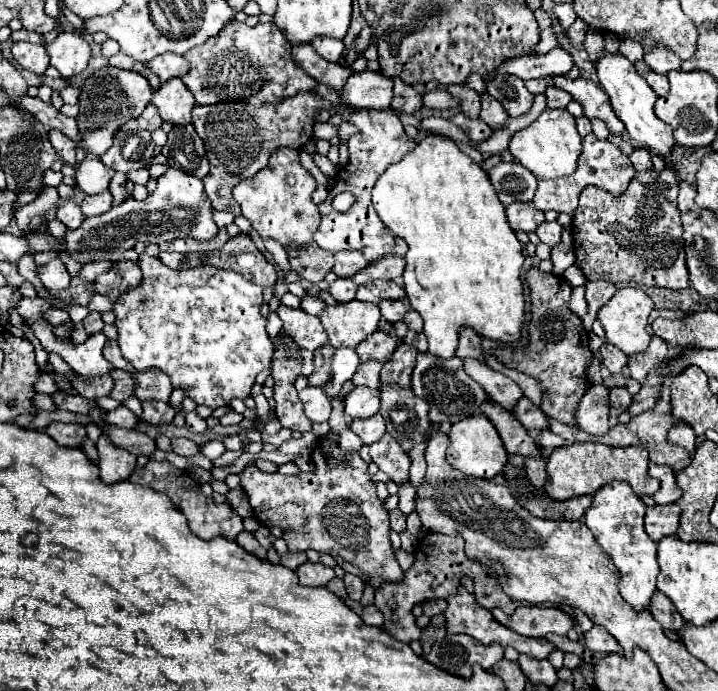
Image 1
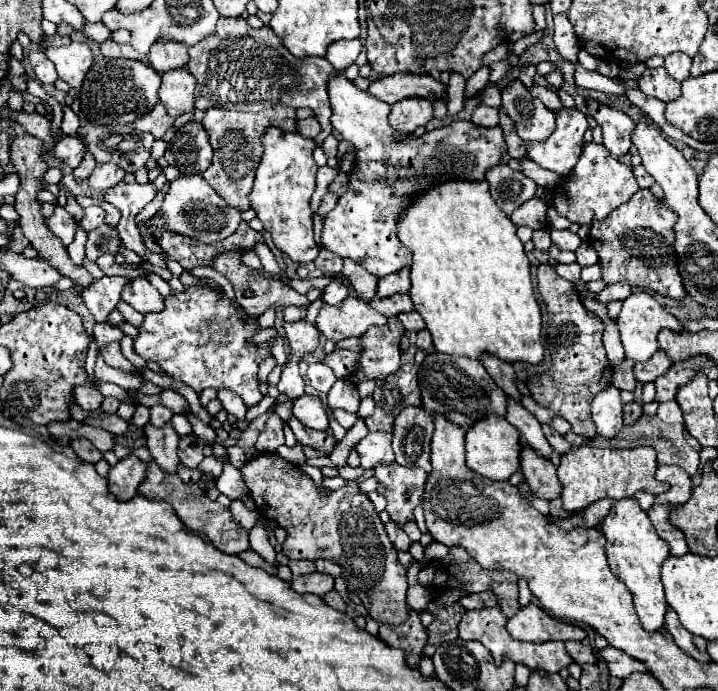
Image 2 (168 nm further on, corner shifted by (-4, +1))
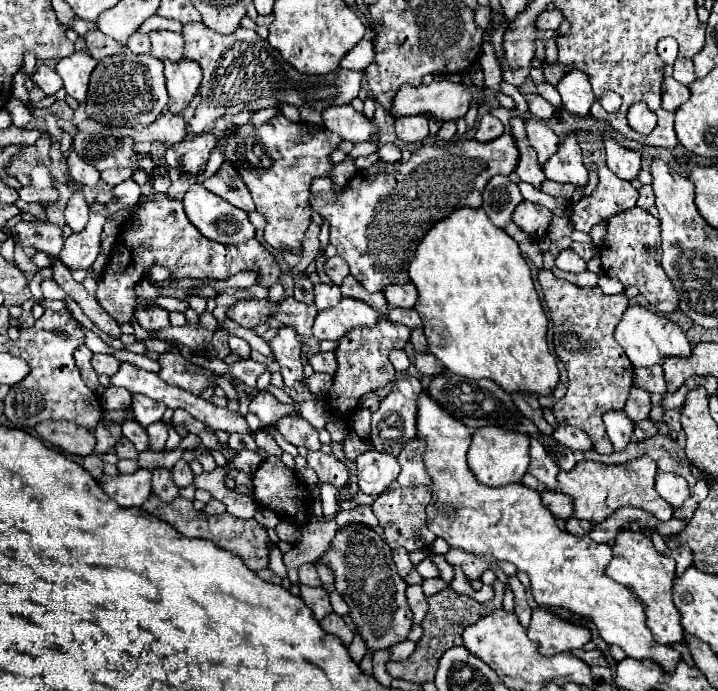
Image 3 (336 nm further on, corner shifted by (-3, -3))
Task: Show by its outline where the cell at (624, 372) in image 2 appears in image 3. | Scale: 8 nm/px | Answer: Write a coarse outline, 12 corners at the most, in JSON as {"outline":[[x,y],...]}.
{"outline":[[633,386],[625,412],[635,422],[647,420],[651,398]]}

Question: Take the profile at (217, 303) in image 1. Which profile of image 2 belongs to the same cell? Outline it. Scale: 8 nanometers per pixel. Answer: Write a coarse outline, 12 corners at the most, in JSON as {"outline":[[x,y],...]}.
{"outline":[[186,286],[144,314],[134,352],[196,394],[260,402],[258,364],[222,288]]}

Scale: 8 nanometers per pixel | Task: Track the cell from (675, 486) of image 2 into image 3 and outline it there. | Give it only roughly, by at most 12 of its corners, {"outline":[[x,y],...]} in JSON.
{"outline":[[659,472],[655,488],[663,500],[679,508],[689,498],[687,480]]}

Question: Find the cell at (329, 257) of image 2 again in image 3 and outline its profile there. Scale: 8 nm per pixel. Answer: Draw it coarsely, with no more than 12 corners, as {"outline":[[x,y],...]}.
{"outline":[[341,256],[325,262],[325,272],[337,286],[349,276],[349,266]]}

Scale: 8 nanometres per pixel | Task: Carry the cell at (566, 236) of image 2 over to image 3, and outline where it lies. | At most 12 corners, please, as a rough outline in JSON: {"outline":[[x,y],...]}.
{"outline":[[571,248],[555,258],[555,266],[565,272],[585,272],[585,260]]}

